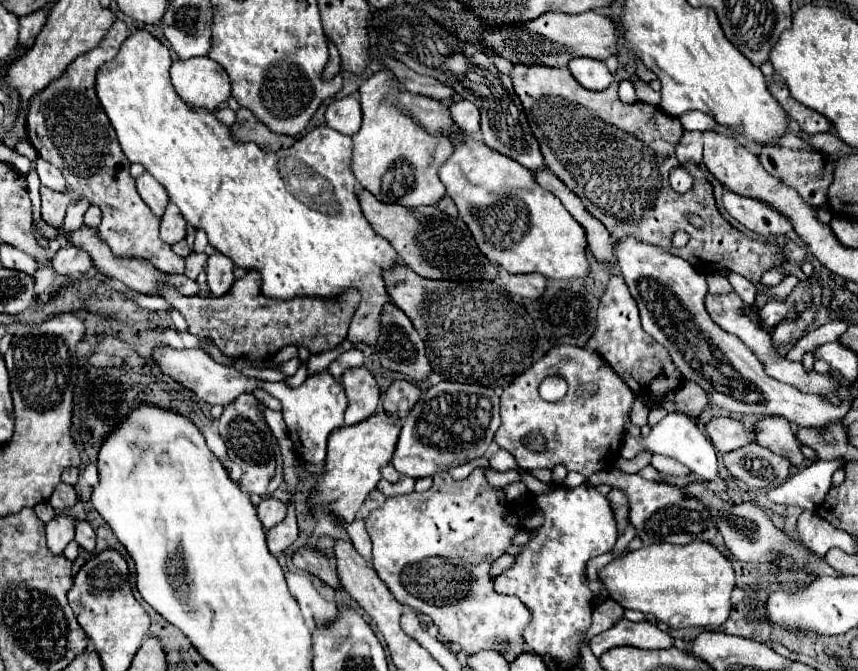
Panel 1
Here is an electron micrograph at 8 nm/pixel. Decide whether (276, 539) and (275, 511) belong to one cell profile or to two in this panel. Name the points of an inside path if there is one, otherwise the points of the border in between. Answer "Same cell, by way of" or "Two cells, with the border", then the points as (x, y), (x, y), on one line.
Two cells, with the border (265, 532), (285, 519), (288, 502)

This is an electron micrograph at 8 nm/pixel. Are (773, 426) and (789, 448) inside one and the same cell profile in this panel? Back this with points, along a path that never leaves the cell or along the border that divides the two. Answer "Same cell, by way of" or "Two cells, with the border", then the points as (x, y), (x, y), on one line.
Same cell, by way of (785, 438)

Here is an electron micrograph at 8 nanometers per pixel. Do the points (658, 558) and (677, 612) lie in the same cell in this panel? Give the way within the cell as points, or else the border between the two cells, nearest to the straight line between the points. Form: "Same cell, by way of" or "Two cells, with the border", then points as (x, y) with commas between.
Same cell, by way of (669, 585)

